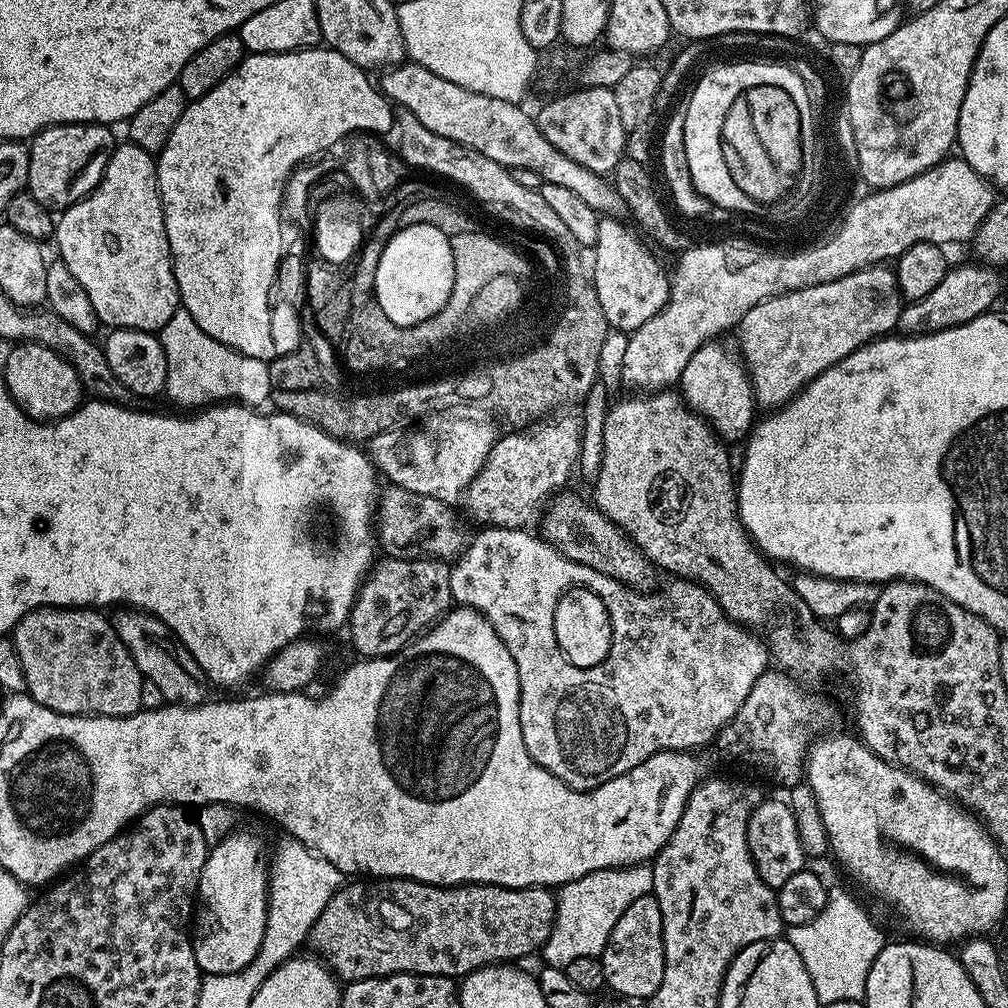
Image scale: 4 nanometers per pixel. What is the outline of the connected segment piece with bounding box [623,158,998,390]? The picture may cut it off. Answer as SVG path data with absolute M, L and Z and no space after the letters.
M945 158L930 170L898 186L872 190L867 193L869 196L856 198L852 212L846 207L843 209L848 219L844 221L844 227L840 231L834 232L832 240L810 252L800 253L799 256L774 257L743 247L719 249L715 242L700 244L697 248L685 248L675 257L676 269L671 269L670 272L668 305L628 337L623 379L627 383L645 384L645 389L648 390L667 389L679 381L682 370L686 370L686 362L694 358L694 354L702 345L720 338L727 328L735 329L741 318L763 300L780 296L783 292L834 282L851 272L895 261L906 249L918 242L949 246L948 244L960 244L963 240L971 241L996 207L998 192L964 159L952 159Z

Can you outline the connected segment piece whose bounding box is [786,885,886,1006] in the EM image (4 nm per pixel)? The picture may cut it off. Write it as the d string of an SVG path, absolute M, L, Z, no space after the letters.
M833 885L828 892L828 902L823 908L822 914L814 921L804 923L802 926L790 926L786 932L786 938L791 942L814 983L815 993L822 1006L830 1002L859 1000L864 996L866 978L869 976L870 966L874 958L878 956L886 943L886 937L881 930L868 918L863 908L844 889Z

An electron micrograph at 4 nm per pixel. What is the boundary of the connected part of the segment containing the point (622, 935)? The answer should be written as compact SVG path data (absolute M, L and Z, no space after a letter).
M655 895L643 896L626 906L622 918L618 918L614 930L610 930L610 938L598 959L604 971L605 985L609 989L612 987L617 997L639 1002L643 996L645 999L655 994L664 973L664 927L662 910Z

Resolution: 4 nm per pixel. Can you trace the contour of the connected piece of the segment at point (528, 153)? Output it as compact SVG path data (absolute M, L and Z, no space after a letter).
M401 62L381 71L378 87L397 109L414 114L426 130L434 130L442 138L450 138L455 144L473 148L478 154L498 162L506 170L530 170L538 174L545 184L566 186L578 194L582 202L588 203L601 214L616 214L621 211L620 196L616 185L607 175L586 170L557 151L538 130L535 119L523 112L520 104L511 104L486 94L454 86L446 78L438 78L420 64Z

